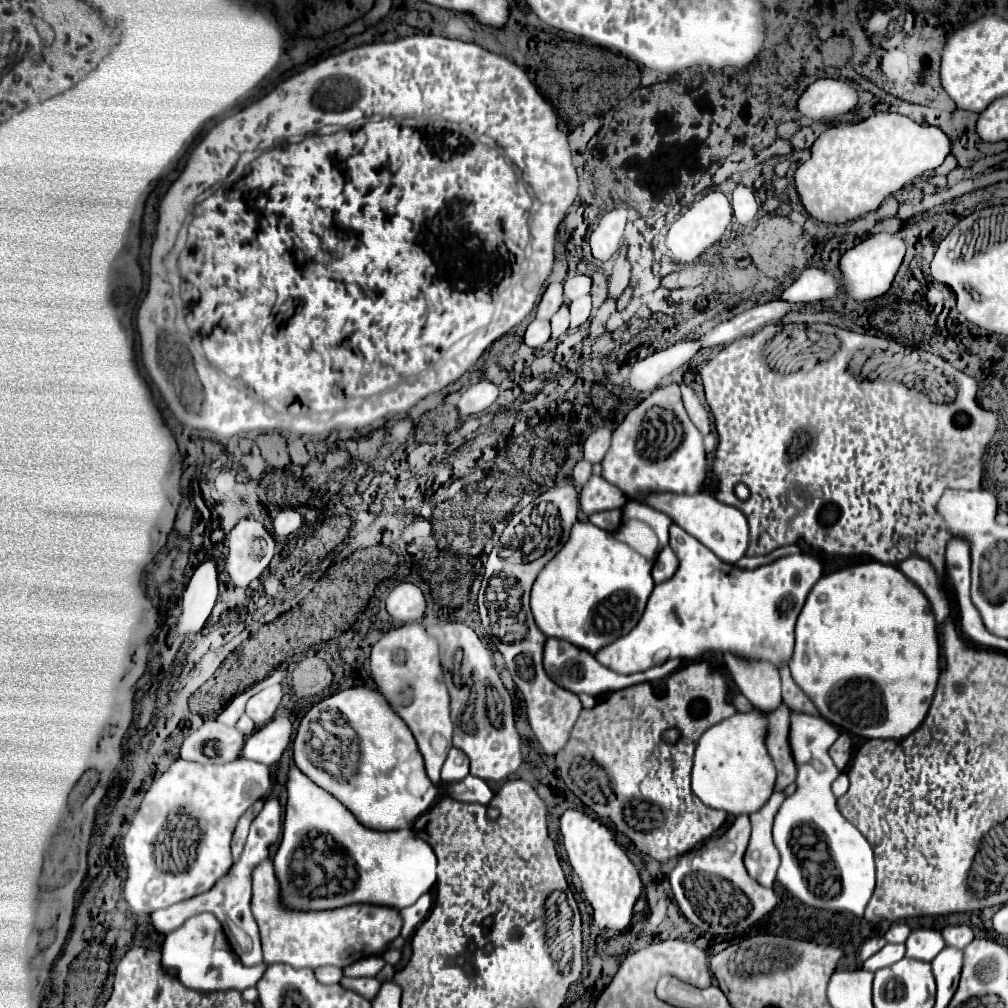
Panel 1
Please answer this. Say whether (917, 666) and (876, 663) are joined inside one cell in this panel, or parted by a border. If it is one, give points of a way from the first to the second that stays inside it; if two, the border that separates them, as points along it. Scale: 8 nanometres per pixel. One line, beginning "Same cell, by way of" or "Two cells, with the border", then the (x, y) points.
Same cell, by way of (878, 676)

